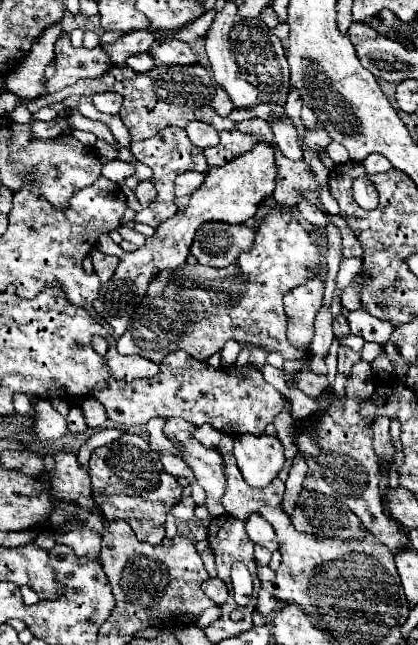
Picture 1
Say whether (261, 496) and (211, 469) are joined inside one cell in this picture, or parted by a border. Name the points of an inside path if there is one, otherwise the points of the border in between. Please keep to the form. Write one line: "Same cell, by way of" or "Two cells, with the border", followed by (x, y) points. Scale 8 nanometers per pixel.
Two cells, with the border (222, 455), (222, 461), (225, 465), (226, 476), (226, 490), (225, 495), (222, 499), (222, 505), (225, 507), (227, 514)

